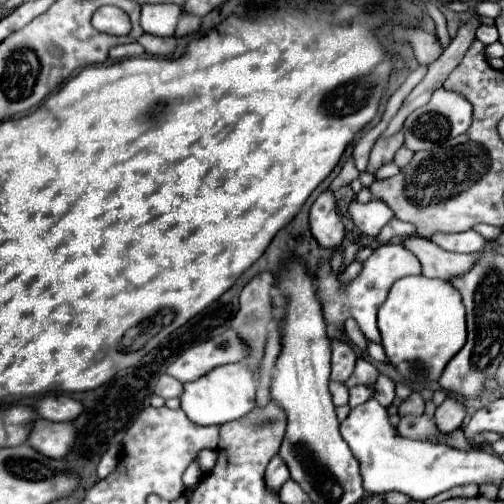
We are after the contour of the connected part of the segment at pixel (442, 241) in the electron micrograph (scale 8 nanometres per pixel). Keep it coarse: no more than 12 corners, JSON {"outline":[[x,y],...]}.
{"outline":[[476,230],[438,233],[431,240],[458,253],[484,250],[486,238]]}

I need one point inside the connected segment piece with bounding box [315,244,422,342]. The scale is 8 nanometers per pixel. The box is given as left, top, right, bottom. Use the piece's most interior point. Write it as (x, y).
(388, 263)

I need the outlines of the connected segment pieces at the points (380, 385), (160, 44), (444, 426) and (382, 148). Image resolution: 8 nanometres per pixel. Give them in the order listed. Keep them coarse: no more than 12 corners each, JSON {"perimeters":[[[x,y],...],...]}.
{"perimeters":[[[378,376],[374,398],[382,406],[394,400],[394,382],[388,376]],[[142,34],[136,42],[146,54],[168,56],[174,38]],[[454,398],[436,408],[440,432],[454,432],[466,416],[466,408]],[[402,130],[390,138],[378,138],[366,172],[394,160],[404,144]]]}

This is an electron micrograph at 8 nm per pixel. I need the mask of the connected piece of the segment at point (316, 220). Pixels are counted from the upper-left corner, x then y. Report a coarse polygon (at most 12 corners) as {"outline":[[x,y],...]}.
{"outline":[[330,190],[312,204],[310,232],[322,248],[346,236]]}

